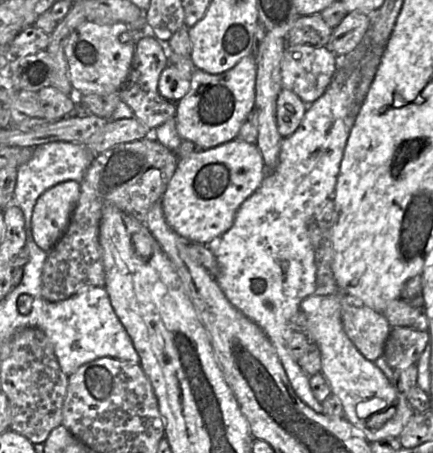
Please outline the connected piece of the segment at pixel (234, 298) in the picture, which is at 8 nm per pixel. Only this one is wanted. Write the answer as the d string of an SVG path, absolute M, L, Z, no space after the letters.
M359 68L352 72L343 70L337 69L325 93L308 105L298 129L282 140L277 166L272 172L267 172L259 188L241 204L231 228L213 245L208 245L217 259L217 275L214 278L223 294L232 306L262 329L275 348L295 394L319 414L323 412L322 403L315 399L310 388L310 377L290 351L289 343L295 332L290 328L290 320L300 310L302 300L316 293L316 264L308 223L316 209L334 194L347 139L359 111L355 103L360 81Z

